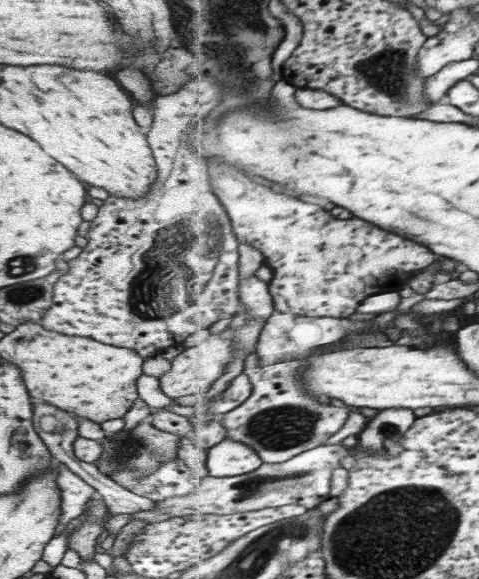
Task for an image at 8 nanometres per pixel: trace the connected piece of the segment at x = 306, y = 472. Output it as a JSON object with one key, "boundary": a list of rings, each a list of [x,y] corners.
{"boundary":[[[342,443],[323,444],[280,464],[264,463],[261,468],[250,474],[228,478],[208,476],[204,481],[204,487],[202,487],[202,481],[196,481],[196,487],[192,488],[192,492],[188,495],[156,502],[156,506],[149,511],[129,515],[131,520],[152,523],[154,520],[162,519],[162,516],[229,515],[290,504],[300,504],[306,511],[316,509],[325,500],[330,500],[332,475],[336,469],[341,468],[342,458],[348,458],[351,454],[352,448],[346,448]]]}

